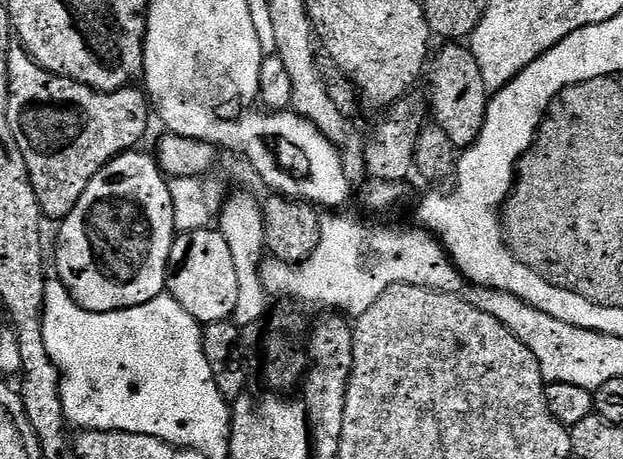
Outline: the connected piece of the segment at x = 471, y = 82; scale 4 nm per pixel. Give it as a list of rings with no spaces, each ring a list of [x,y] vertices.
[[[448,42],[445,45],[445,48],[440,52],[440,57],[436,60],[436,65],[434,65],[434,60],[430,68],[430,76],[432,72],[432,94],[436,106],[435,123],[450,138],[450,142],[456,144],[457,149],[463,150],[472,147],[476,140],[479,139],[480,132],[484,129],[490,103],[490,89],[486,78],[482,76],[482,66],[479,58],[471,47],[466,46],[466,48],[463,48],[463,43],[460,42]]]

